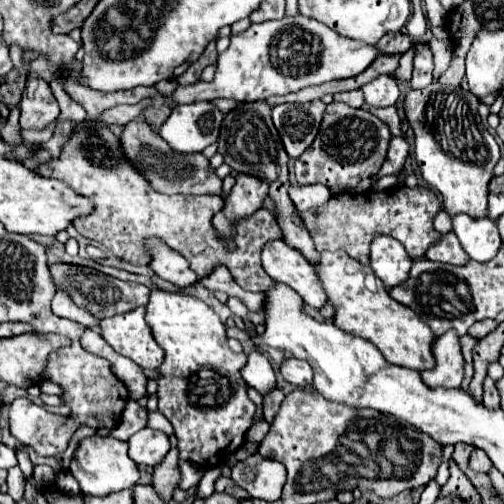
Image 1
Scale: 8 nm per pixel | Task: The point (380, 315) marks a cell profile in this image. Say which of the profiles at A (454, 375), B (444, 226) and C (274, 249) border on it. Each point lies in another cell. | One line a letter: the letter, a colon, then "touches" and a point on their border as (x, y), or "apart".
A: touches (433, 358)
B: apart
C: touches (319, 283)

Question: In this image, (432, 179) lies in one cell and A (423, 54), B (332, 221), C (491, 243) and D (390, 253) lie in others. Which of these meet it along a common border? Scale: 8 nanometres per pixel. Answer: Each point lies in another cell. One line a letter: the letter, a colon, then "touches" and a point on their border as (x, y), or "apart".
A: touches (423, 87)
B: touches (436, 195)
C: touches (469, 215)
D: apart

